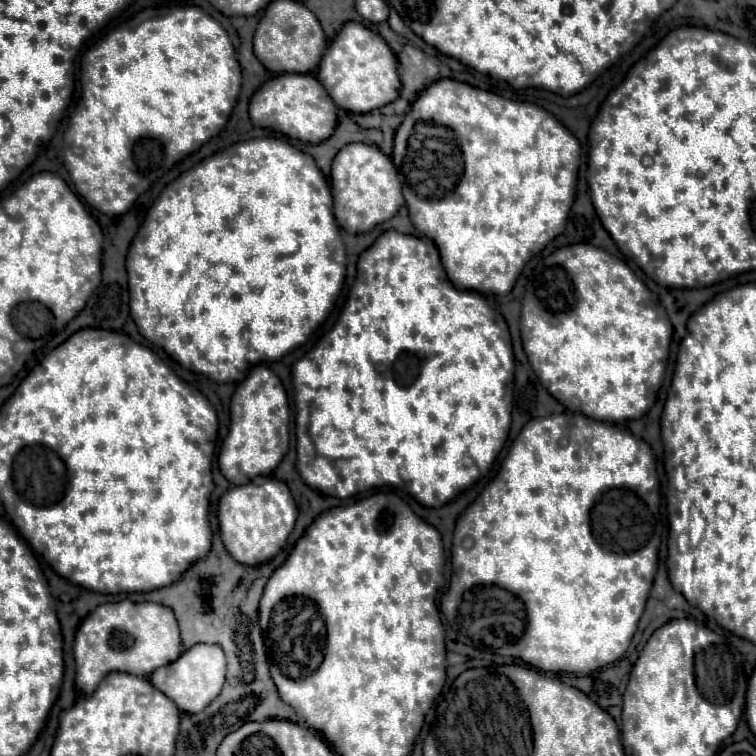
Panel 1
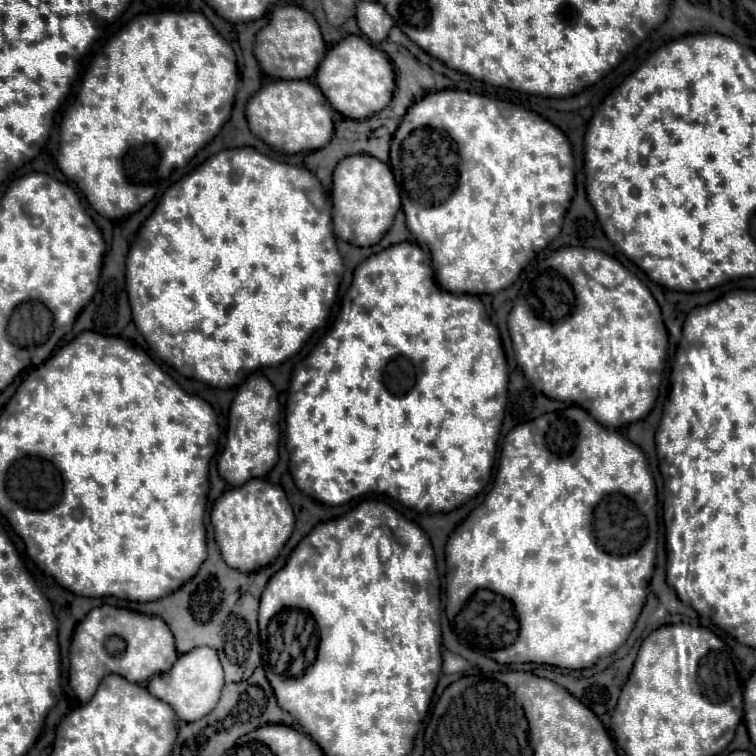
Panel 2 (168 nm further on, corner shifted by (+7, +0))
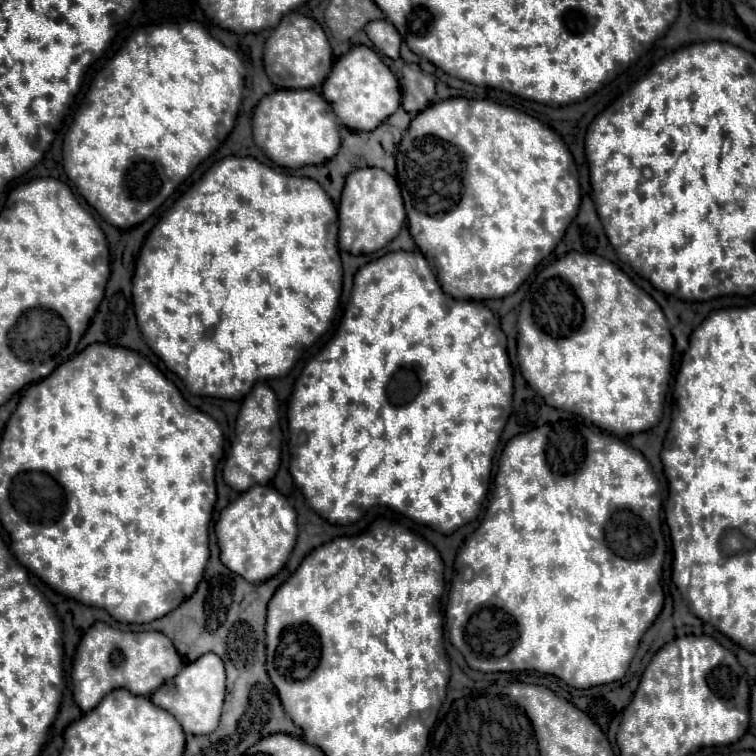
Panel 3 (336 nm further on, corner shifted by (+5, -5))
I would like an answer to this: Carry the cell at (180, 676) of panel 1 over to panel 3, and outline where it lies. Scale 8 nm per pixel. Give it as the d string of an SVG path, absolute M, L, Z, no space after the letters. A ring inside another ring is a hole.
M203 654L195 662L183 666L183 670L169 682L169 686L161 686L153 692L151 700L173 714L177 722L183 726L187 734L211 734L221 716L223 700L225 700L225 666L217 654Z

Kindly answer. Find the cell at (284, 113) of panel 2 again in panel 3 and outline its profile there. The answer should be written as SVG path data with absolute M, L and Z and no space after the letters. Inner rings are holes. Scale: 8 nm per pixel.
M275 90L259 100L253 112L253 140L279 166L301 168L333 158L341 138L331 104L315 90Z

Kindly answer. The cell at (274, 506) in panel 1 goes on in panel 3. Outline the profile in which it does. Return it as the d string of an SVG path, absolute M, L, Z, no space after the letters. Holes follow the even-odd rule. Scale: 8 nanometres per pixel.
M253 486L225 506L215 524L221 562L247 582L265 582L287 562L297 540L297 514L289 500L273 486Z

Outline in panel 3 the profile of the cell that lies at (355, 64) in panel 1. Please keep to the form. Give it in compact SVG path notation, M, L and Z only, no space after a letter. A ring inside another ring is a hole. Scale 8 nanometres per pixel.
M355 46L333 64L333 70L323 84L323 96L335 110L339 122L351 130L377 128L399 108L401 102L397 78L369 46Z

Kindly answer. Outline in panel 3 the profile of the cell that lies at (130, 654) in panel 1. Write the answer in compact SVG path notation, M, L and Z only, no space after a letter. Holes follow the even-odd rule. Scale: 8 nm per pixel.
M95 622L81 638L73 660L73 698L83 712L93 710L99 700L115 690L127 688L139 696L151 696L165 680L183 666L179 652L163 632L123 632L105 622Z

